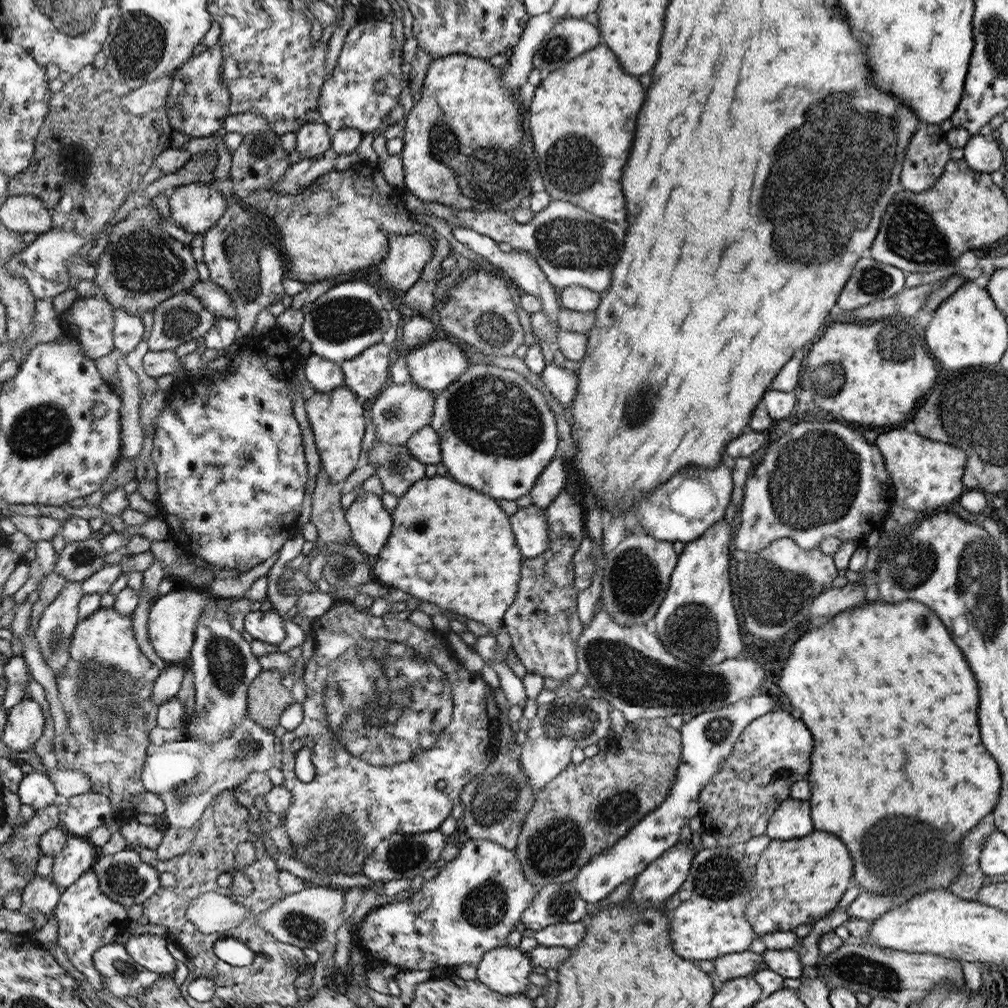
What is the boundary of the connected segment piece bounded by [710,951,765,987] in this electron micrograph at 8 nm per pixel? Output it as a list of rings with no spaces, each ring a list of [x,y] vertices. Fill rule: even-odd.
[[[742,951],[732,955],[724,955],[715,959],[714,972],[710,974],[716,987],[724,984],[724,981],[739,976],[748,976],[760,968],[765,968],[762,954],[752,951]]]

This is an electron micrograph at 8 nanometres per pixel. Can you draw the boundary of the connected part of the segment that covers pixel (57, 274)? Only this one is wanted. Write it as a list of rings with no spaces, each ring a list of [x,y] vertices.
[[[52,226],[48,232],[38,235],[21,255],[16,255],[9,260],[9,268],[12,268],[10,272],[15,277],[25,279],[32,295],[38,296],[39,299],[48,298],[50,300],[68,288],[67,280],[70,280],[71,275],[69,271],[67,272],[67,268],[70,268],[70,261],[74,255],[82,247],[87,246],[90,241],[97,240],[100,236],[91,239],[87,236],[80,236],[72,230],[58,230]]]

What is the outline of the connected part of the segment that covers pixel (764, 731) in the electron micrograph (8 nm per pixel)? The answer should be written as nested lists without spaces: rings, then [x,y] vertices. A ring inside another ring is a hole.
[[[768,712],[746,728],[735,744],[726,766],[713,776],[713,782],[702,791],[700,816],[706,816],[706,822],[712,820],[711,826],[722,834],[724,839],[728,838],[735,847],[741,847],[747,840],[764,835],[774,812],[785,800],[790,799],[793,785],[808,774],[810,754],[812,754],[812,734],[804,726],[804,722],[794,720],[786,712]]]

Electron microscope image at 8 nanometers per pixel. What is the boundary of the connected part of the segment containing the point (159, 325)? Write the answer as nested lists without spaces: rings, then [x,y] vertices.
[[[179,292],[160,304],[154,313],[154,325],[150,337],[147,339],[149,350],[161,351],[171,350],[180,347],[181,344],[189,343],[200,336],[208,334],[214,323],[217,323],[217,316],[205,308],[204,302],[192,292]]]

